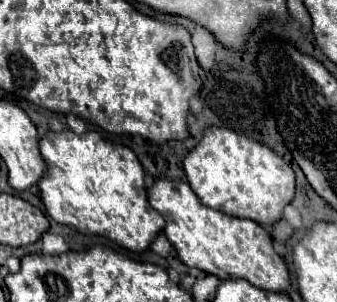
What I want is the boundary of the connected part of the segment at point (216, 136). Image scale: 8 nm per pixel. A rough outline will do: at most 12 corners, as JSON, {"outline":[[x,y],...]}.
{"outline":[[206,129],[184,171],[204,205],[262,225],[294,199],[292,167]]}

